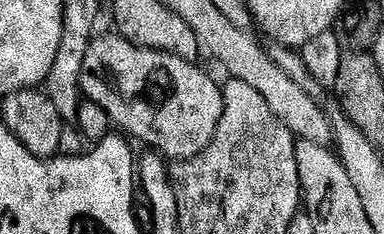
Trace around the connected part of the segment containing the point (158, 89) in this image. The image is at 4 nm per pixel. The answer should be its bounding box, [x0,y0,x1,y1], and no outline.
[80,33,224,160]

